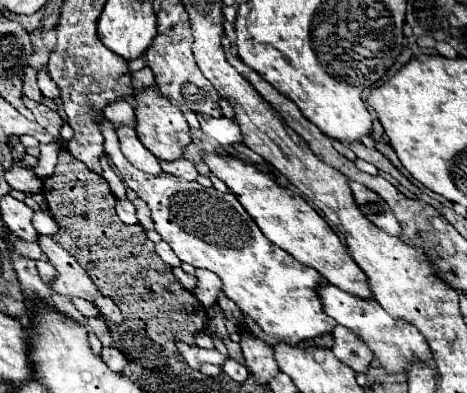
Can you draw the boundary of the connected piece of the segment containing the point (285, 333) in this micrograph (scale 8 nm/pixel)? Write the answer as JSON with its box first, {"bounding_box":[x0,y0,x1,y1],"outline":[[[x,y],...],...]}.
{"bounding_box":[96,112,336,346],"outline":[[[100,112],[96,122],[104,136],[106,156],[114,162],[124,184],[150,206],[156,224],[154,230],[170,244],[182,262],[214,272],[222,280],[226,296],[232,298],[244,314],[252,316],[266,334],[278,340],[286,340],[294,346],[334,330],[336,322],[322,312],[322,302],[316,292],[322,276],[272,244],[234,194],[222,194],[216,188],[204,188],[198,182],[188,182],[172,174],[156,176],[136,170],[122,156],[116,128],[110,120]]]}

